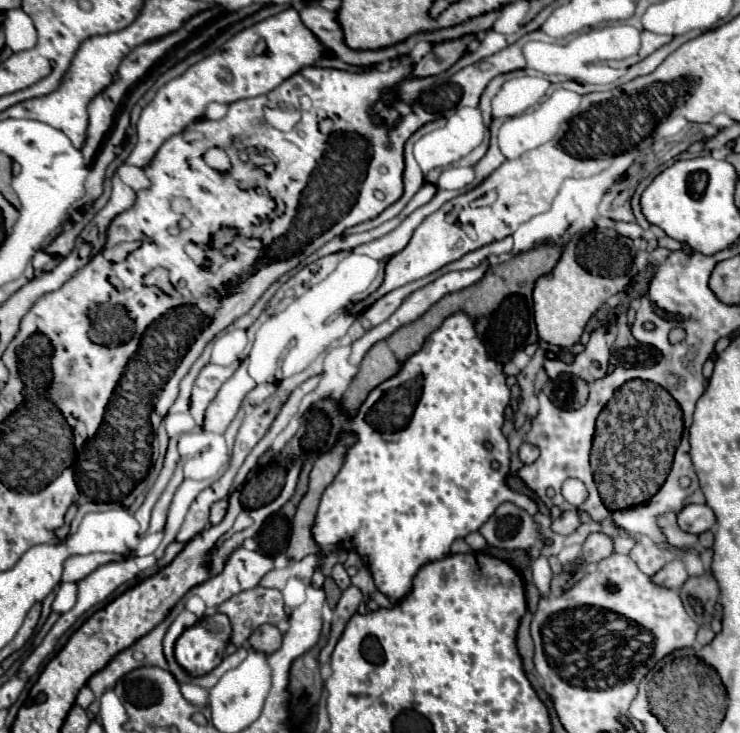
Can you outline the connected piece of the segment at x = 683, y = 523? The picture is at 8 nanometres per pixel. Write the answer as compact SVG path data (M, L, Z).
M686 505L682 511L678 511L678 527L684 533L700 535L712 529L714 523L716 523L716 515L708 505Z

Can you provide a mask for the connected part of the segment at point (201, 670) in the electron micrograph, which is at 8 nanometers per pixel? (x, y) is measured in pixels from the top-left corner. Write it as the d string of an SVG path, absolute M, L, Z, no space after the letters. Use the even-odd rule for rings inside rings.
M222 613L200 619L196 625L188 627L176 641L174 655L178 665L190 677L210 673L224 657L230 633L230 621Z

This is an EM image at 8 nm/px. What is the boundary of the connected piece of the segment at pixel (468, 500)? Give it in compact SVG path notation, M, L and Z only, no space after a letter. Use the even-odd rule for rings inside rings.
M466 313L448 317L442 327L424 341L422 349L402 365L398 375L368 395L354 419L338 413L336 433L352 431L358 435L358 441L348 449L344 467L324 491L318 507L314 539L322 547L322 553L340 547L356 549L368 561L376 587L394 601L400 601L410 591L412 579L424 563L446 557L452 541L478 531L500 503L510 501L526 509L526 513L536 515L536 503L526 495L514 493L504 483L510 451L500 429L508 401L510 389L502 365L488 357L486 347L476 337L472 319ZM390 427L402 429L392 431ZM486 441L492 443L492 449L484 447ZM492 461L502 463L498 471L492 469Z

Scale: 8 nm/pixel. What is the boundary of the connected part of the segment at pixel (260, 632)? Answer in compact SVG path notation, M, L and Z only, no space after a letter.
M262 625L250 635L248 645L250 645L250 649L254 649L258 653L270 655L282 645L282 633L274 625Z

